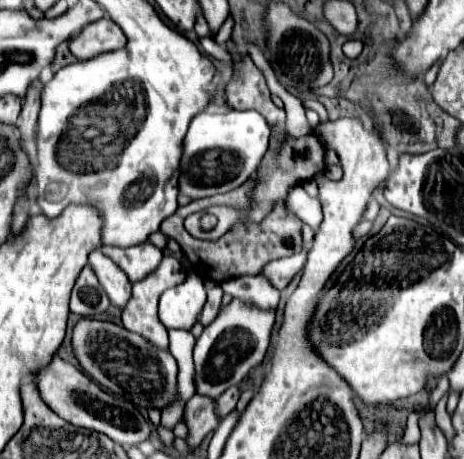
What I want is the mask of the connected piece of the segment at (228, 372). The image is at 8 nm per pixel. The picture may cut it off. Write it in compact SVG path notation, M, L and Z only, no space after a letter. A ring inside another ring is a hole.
M232 300L220 310L212 324L208 324L194 346L194 386L196 394L218 398L230 386L236 386L256 364L264 360L274 326L274 310L248 308Z

